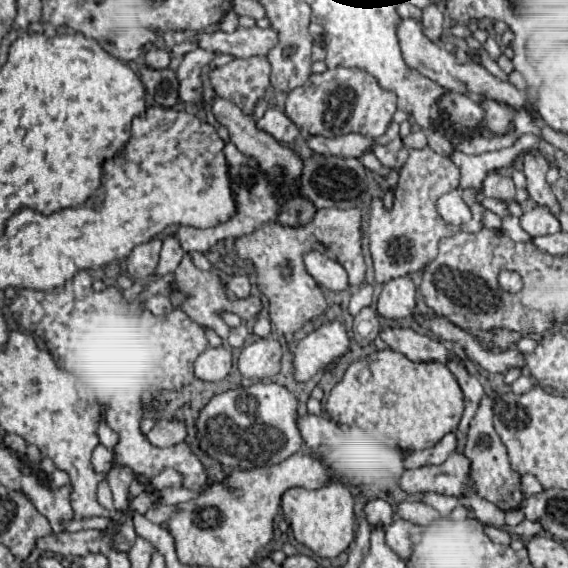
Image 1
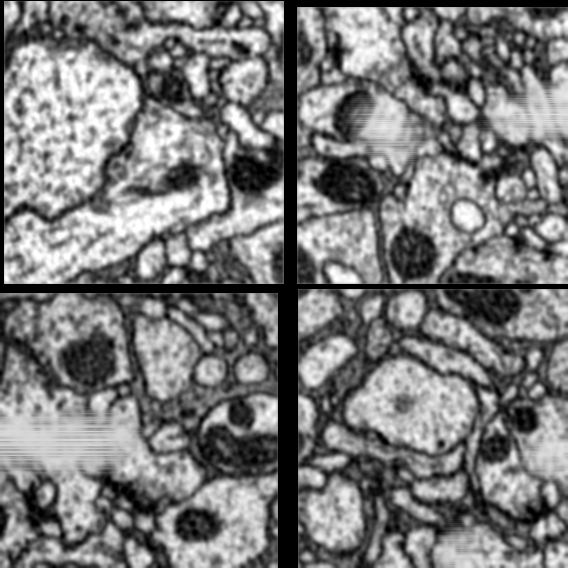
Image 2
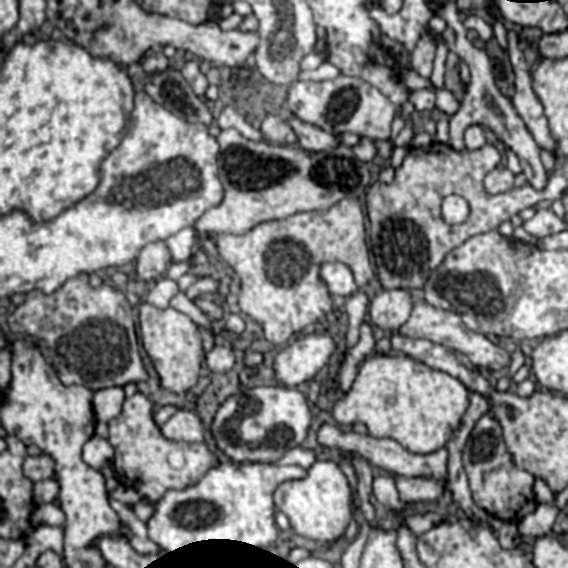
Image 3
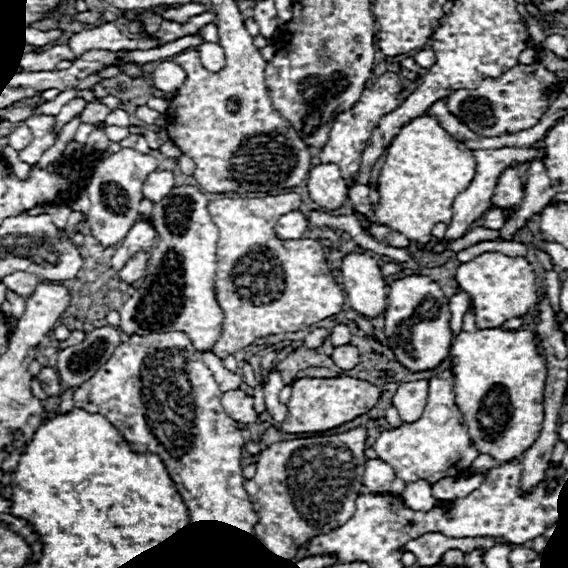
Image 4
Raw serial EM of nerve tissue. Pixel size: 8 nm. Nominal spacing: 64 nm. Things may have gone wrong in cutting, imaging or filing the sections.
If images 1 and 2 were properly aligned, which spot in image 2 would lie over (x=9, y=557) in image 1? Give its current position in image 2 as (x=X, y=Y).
(x=3, y=566)

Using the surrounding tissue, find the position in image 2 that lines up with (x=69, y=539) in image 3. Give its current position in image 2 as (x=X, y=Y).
(x=63, y=548)

